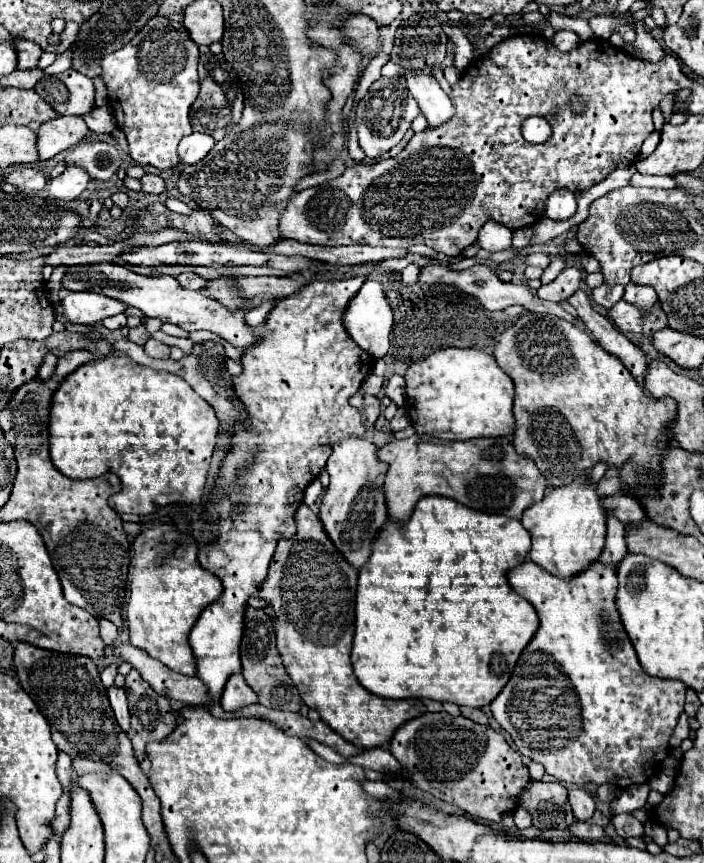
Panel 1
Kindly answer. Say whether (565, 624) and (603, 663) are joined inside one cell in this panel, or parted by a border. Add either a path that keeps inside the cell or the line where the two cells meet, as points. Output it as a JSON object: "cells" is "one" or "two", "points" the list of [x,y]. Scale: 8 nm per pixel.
{"cells":"one","points":[[590,666]]}

